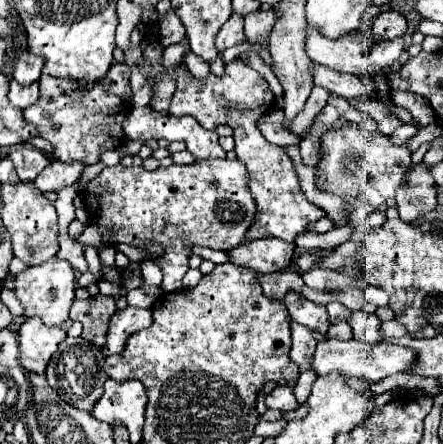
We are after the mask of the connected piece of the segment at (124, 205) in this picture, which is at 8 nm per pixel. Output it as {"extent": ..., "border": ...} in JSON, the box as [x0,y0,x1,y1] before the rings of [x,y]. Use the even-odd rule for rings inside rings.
{"extent":[81,159,255,291],"border":[[[203,159],[193,165],[171,165],[167,169],[155,169],[147,171],[143,167],[131,165],[115,165],[107,167],[91,179],[83,189],[81,189],[81,199],[85,203],[85,209],[89,213],[89,223],[99,225],[109,229],[105,233],[105,243],[119,245],[127,243],[133,247],[145,247],[151,243],[157,243],[163,247],[163,253],[155,257],[153,261],[161,267],[163,271],[163,291],[177,291],[181,289],[181,279],[183,273],[187,271],[187,259],[191,257],[189,247],[185,245],[185,237],[191,237],[191,241],[199,247],[217,247],[219,251],[231,251],[239,243],[243,243],[245,233],[249,231],[253,217],[255,217],[255,201],[249,193],[249,175],[245,171],[245,165],[239,161],[229,161],[229,159]]]}

